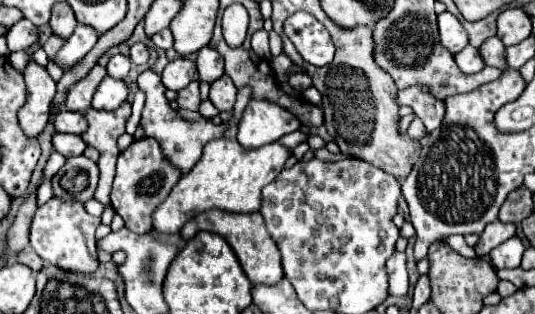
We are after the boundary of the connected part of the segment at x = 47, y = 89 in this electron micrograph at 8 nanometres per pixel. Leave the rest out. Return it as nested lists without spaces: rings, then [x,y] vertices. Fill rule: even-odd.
[[[29,63],[25,69],[25,85],[27,85],[27,101],[23,109],[19,109],[17,119],[27,137],[39,137],[49,121],[49,105],[55,97],[55,81],[49,77],[47,69],[37,63]]]

